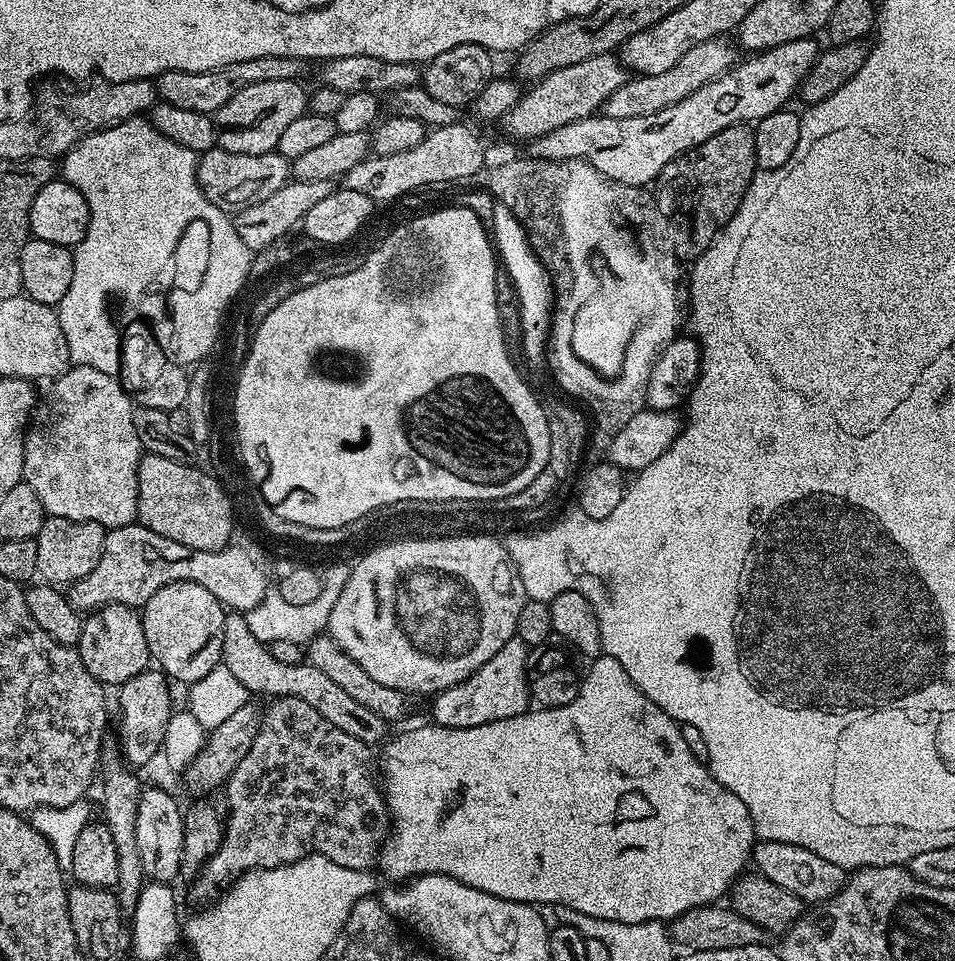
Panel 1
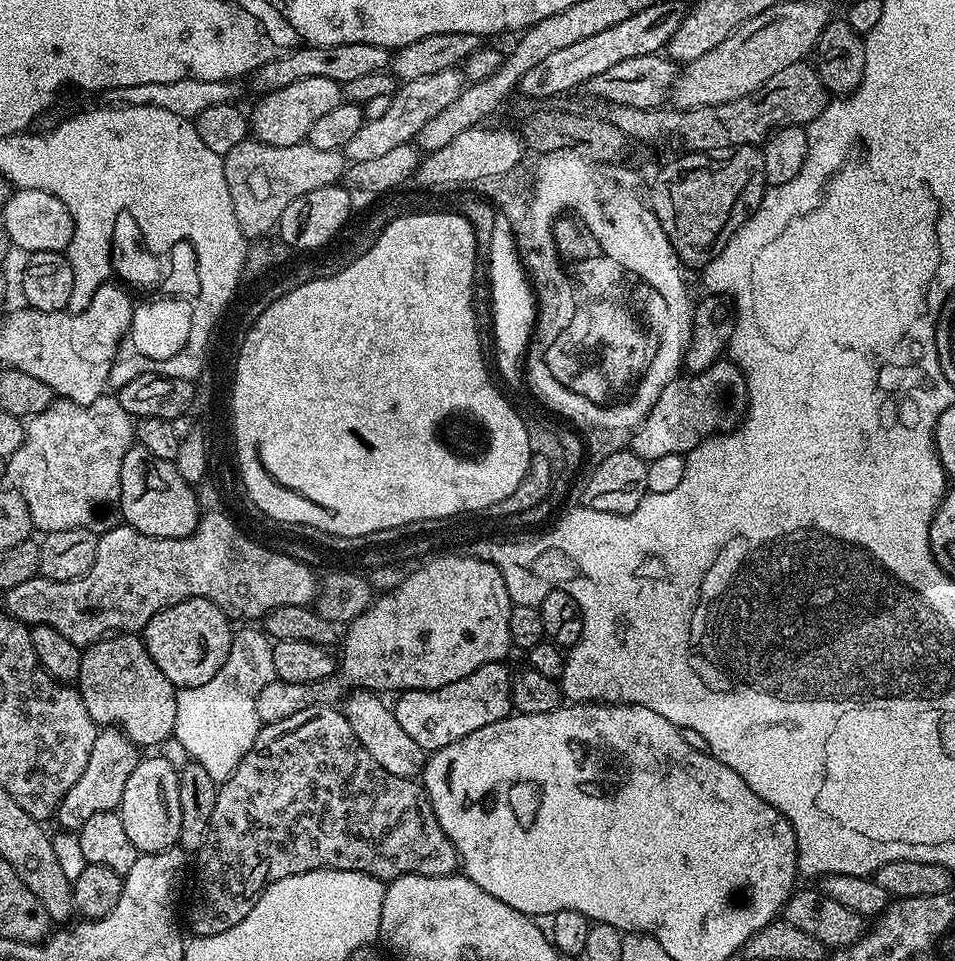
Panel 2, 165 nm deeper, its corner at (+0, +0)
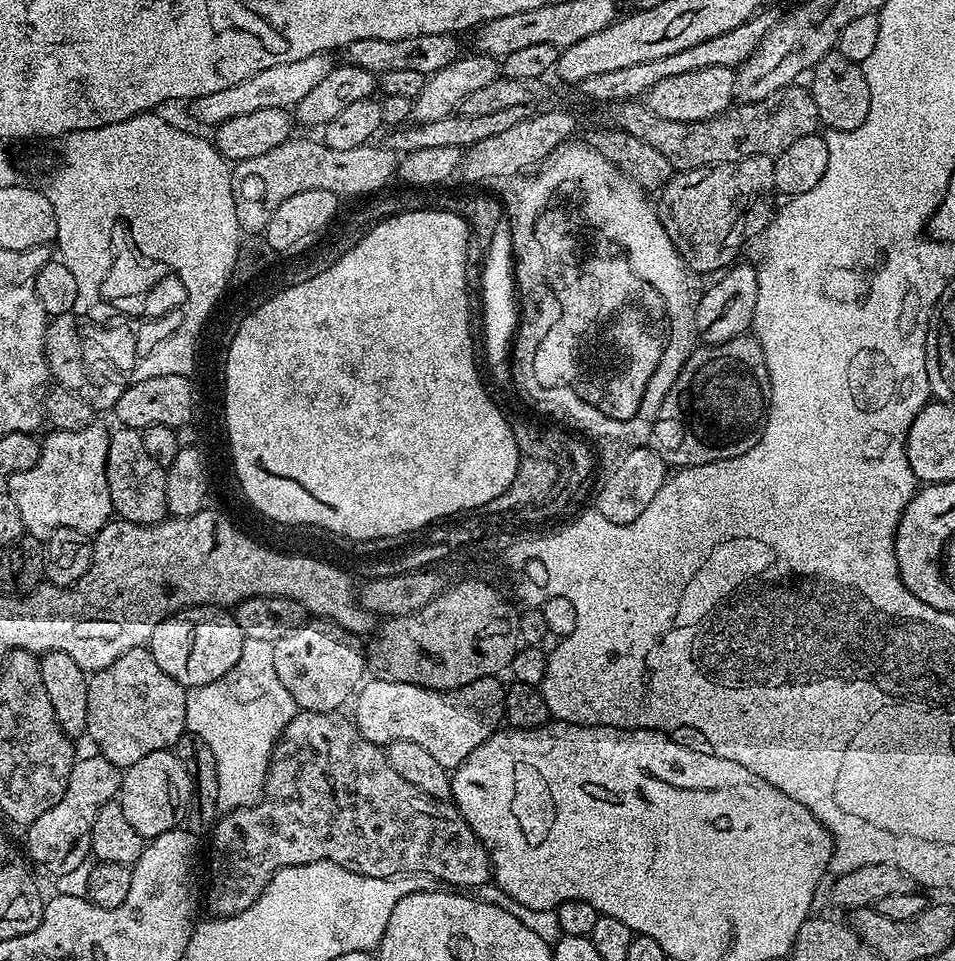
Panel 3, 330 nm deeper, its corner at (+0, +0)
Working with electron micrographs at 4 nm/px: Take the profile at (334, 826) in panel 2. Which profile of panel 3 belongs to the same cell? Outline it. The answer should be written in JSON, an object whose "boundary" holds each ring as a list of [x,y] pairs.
{"boundary":[[[303,710],[297,711],[296,717],[286,726],[286,730],[280,734],[280,739],[277,740],[275,748],[272,750],[272,760],[268,764],[268,777],[264,779],[264,795],[256,801],[255,804],[251,806],[245,806],[242,808],[235,808],[232,812],[223,813],[217,819],[211,833],[210,841],[212,840],[212,877],[207,877],[206,880],[206,908],[209,908],[211,915],[216,918],[223,918],[226,916],[237,916],[240,912],[245,912],[246,909],[255,902],[255,900],[264,893],[265,886],[272,881],[274,874],[280,872],[283,868],[297,868],[298,866],[306,866],[307,864],[313,864],[314,862],[326,862],[329,860],[332,864],[337,864],[342,866],[342,870],[350,870],[354,874],[362,874],[366,878],[390,878],[391,876],[405,876],[406,874],[418,874],[419,876],[429,876],[434,878],[441,885],[444,886],[455,886],[460,890],[476,890],[479,884],[489,883],[490,877],[493,875],[494,869],[492,867],[492,861],[488,859],[488,851],[484,849],[484,844],[478,837],[474,834],[474,830],[470,830],[470,826],[465,822],[465,820],[460,816],[460,812],[456,808],[455,804],[451,802],[441,802],[430,798],[426,794],[422,794],[422,790],[418,790],[418,786],[410,786],[410,782],[406,782],[406,778],[401,778],[396,771],[394,771],[394,766],[390,766],[388,761],[388,753],[385,751],[381,745],[370,742],[366,738],[362,738],[362,734],[355,726],[355,723],[351,719],[348,720],[339,711],[334,712],[306,712]]]}

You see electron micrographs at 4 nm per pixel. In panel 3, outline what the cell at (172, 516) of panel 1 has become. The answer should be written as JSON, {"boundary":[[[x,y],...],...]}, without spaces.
{"boundary":[[[117,427],[117,432],[113,431],[108,437],[108,485],[110,486],[110,498],[112,499],[113,513],[121,520],[129,520],[132,524],[159,524],[161,520],[169,515],[167,504],[167,476],[166,469],[158,466],[158,462],[154,462],[154,458],[150,458],[150,454],[146,454],[146,446],[142,446],[142,431],[138,428]]]}

